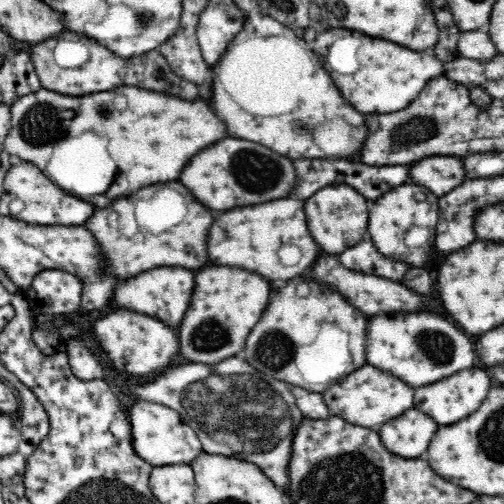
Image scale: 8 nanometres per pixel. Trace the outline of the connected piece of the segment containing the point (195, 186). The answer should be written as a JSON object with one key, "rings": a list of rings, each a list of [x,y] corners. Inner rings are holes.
{"rings":[[[238,138],[220,140],[196,154],[184,168],[180,182],[212,210],[230,210],[236,206],[262,204],[291,195],[296,186],[293,159],[284,157],[268,147]]]}

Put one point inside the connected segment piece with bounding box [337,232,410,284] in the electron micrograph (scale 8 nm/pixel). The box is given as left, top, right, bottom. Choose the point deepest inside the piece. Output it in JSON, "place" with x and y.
{"place":[363,257]}

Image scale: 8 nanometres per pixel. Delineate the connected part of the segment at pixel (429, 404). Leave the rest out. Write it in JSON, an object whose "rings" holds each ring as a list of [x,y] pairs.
{"rings":[[[468,368],[462,372],[456,372],[440,382],[428,384],[424,388],[416,388],[416,404],[414,408],[426,412],[428,416],[432,416],[438,424],[454,424],[466,416],[470,416],[486,398],[486,394],[490,392],[490,386],[494,380],[490,380],[490,376],[486,374],[486,370],[480,368]]]}

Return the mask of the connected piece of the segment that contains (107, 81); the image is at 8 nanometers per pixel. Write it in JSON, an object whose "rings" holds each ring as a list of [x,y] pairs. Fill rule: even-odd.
{"rings":[[[68,31],[68,40],[72,40],[74,44],[78,40],[84,43],[86,46],[86,56],[88,56],[88,62],[84,64],[78,64],[78,66],[62,66],[62,64],[56,64],[56,48],[58,48],[58,42],[62,40],[64,34],[55,34],[49,39],[40,41],[30,45],[29,55],[34,65],[34,72],[40,78],[40,85],[46,90],[52,92],[59,92],[60,94],[66,94],[68,96],[82,96],[95,92],[104,92],[104,90],[112,90],[112,88],[118,88],[124,84],[122,76],[124,76],[124,62],[120,56],[116,56],[114,52],[110,52],[108,48],[104,46],[98,46],[94,42],[90,42],[87,36],[82,33]]]}

